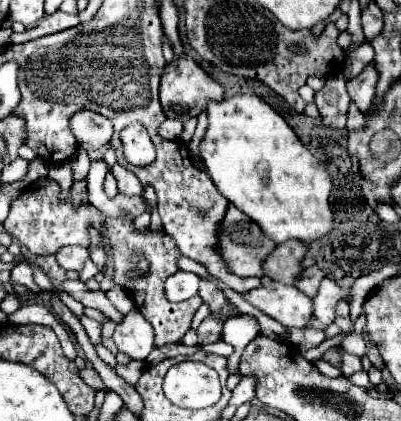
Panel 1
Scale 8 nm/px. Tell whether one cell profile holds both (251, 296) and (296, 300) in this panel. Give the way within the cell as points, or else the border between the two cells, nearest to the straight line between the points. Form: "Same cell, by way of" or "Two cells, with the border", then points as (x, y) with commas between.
Same cell, by way of (274, 304)

